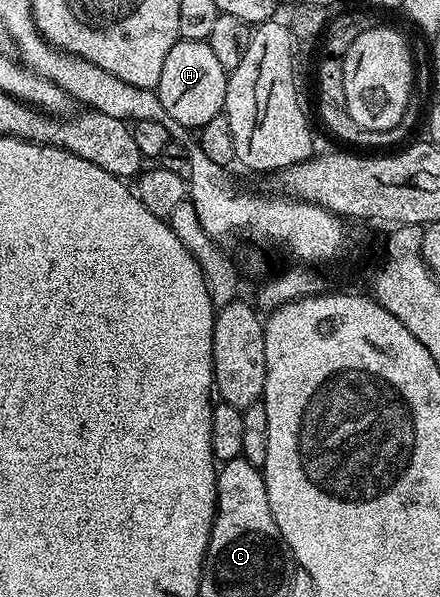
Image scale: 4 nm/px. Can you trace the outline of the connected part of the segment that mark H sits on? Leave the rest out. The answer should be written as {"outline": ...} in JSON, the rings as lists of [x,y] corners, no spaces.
{"outline":[[[179,39],[172,51],[168,51],[168,59],[164,59],[156,92],[160,103],[164,103],[164,111],[172,115],[175,126],[183,125],[186,129],[198,131],[208,123],[208,119],[216,119],[225,110],[227,80],[228,70],[220,67],[209,40]]]}

